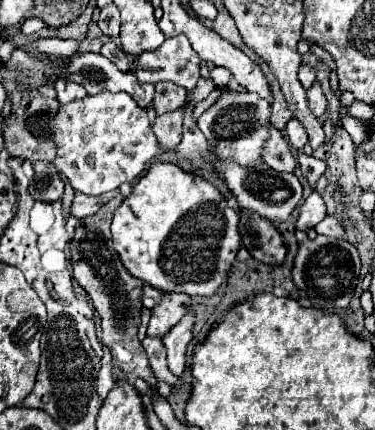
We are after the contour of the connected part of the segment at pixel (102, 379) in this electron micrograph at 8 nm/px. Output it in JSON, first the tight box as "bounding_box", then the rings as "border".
{"bounding_box":[98,365,114,399],"border":[[[104,365],[100,369],[100,373],[98,373],[98,397],[106,399],[108,391],[112,389],[112,385],[114,385],[114,375],[110,371],[110,365]]]}

